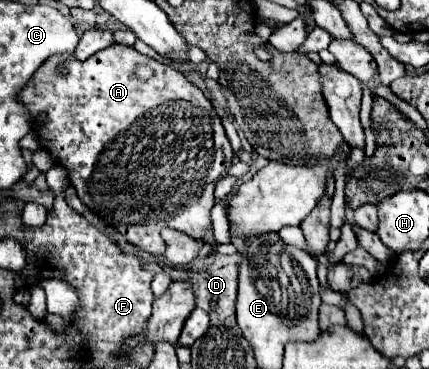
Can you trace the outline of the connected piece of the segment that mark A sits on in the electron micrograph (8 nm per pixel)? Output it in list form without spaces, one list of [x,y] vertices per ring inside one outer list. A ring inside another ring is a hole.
[[[111,44],[111,46],[95,52],[85,62],[75,60],[73,54],[49,56],[47,64],[43,64],[43,68],[39,68],[39,72],[35,72],[35,76],[31,76],[31,80],[27,82],[27,86],[23,88],[23,92],[19,92],[19,100],[23,102],[23,106],[27,108],[27,112],[31,116],[31,124],[33,124],[33,130],[37,134],[37,140],[39,140],[41,148],[51,154],[51,158],[53,158],[53,162],[57,166],[61,166],[61,168],[67,170],[67,178],[69,178],[71,186],[77,190],[77,196],[81,198],[81,202],[87,204],[95,214],[99,214],[107,224],[111,224],[113,228],[117,228],[131,244],[135,244],[141,250],[147,250],[147,252],[151,252],[155,256],[161,256],[165,252],[165,242],[161,240],[161,230],[163,228],[175,228],[175,230],[181,230],[181,232],[185,232],[185,234],[189,234],[193,238],[205,238],[207,230],[211,228],[211,208],[215,204],[213,188],[215,188],[215,182],[221,176],[227,174],[233,150],[231,150],[229,138],[227,138],[227,134],[223,130],[223,124],[221,124],[219,116],[215,114],[215,108],[211,106],[211,102],[205,98],[205,94],[195,84],[191,84],[173,66],[161,64],[161,62],[149,58],[149,56],[139,54],[135,48],[123,46],[123,44]],[[139,64],[149,66],[155,72],[155,76],[151,80],[139,80],[135,76],[135,70],[137,70]],[[59,66],[67,68],[69,74],[61,76],[57,72]]]

